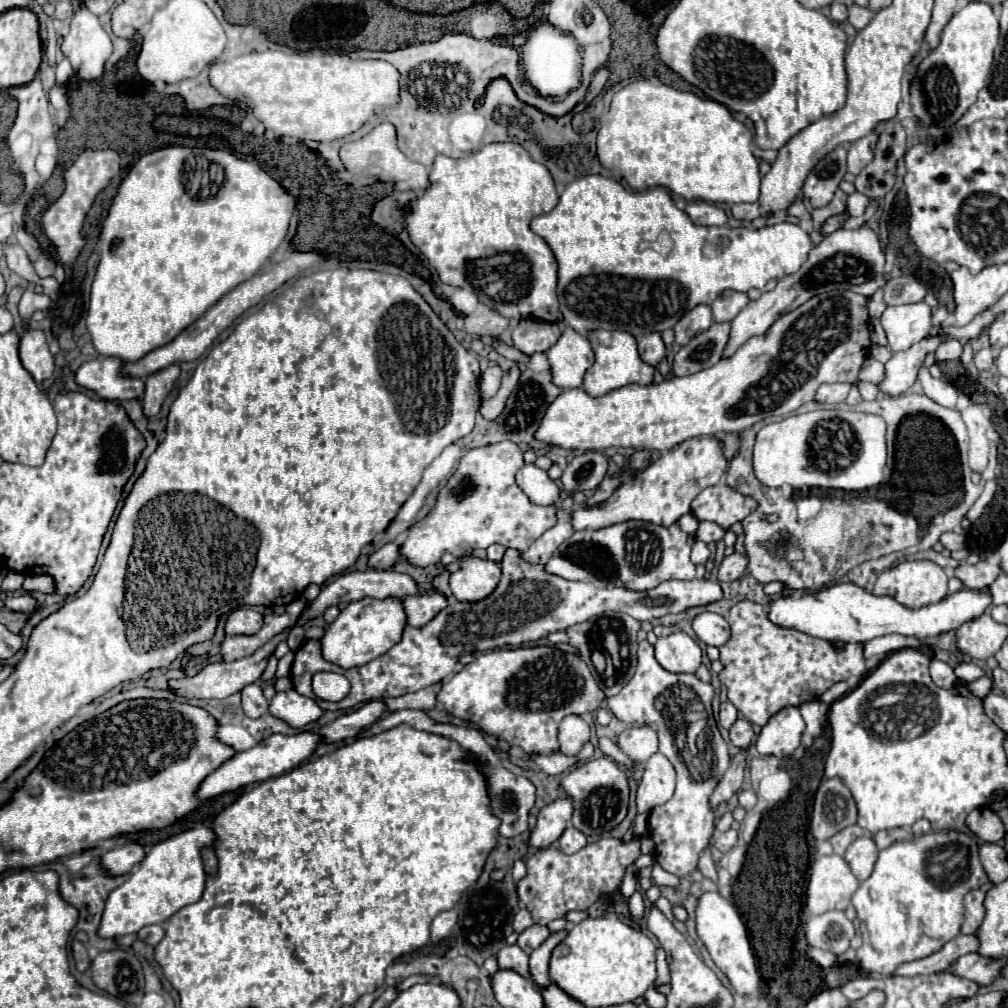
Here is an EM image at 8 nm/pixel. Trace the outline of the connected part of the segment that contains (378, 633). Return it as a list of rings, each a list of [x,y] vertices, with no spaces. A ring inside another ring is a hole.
[[[365,597],[361,601],[353,601],[325,629],[325,635],[321,639],[323,657],[343,669],[361,667],[371,659],[385,655],[393,645],[397,645],[397,641],[401,641],[405,625],[407,625],[405,607],[397,597],[387,597],[387,599]]]

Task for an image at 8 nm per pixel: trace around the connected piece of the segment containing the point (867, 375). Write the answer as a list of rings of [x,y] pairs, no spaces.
[[[869,357],[869,359],[865,361],[861,373],[859,373],[859,379],[861,379],[861,381],[871,381],[871,383],[879,385],[879,383],[881,383],[881,377],[885,377],[885,365],[879,363],[877,359]]]

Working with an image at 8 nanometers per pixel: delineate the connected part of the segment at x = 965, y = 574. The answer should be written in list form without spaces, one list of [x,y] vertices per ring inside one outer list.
[[[979,561],[977,565],[969,565],[969,563],[961,563],[955,571],[955,577],[961,579],[961,583],[969,589],[983,589],[983,587],[989,587],[995,577],[999,575],[999,567],[997,565],[991,565],[987,561]]]

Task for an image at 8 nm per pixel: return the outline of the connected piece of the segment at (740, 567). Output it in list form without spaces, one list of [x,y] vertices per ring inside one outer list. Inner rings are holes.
[[[733,553],[733,555],[725,557],[721,567],[719,567],[719,579],[721,581],[739,579],[745,573],[747,563],[749,563],[749,557],[745,557],[745,553]]]

